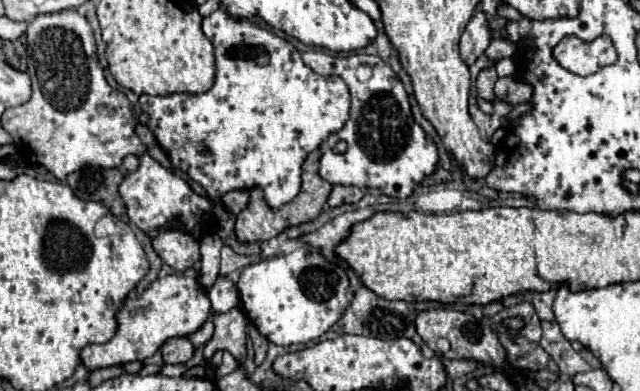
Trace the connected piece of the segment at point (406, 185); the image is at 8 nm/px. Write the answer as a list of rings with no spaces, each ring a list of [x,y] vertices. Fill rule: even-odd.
[[[311,49],[311,51],[301,53],[301,57],[303,57],[303,63],[307,67],[311,67],[315,73],[319,73],[319,75],[337,75],[351,89],[349,121],[343,125],[343,129],[339,129],[337,133],[331,133],[319,147],[319,153],[321,153],[321,157],[319,157],[319,175],[331,185],[355,185],[360,188],[379,189],[385,195],[397,197],[397,199],[411,197],[415,193],[415,189],[421,185],[421,181],[425,177],[429,177],[431,173],[435,173],[435,169],[439,165],[439,153],[437,153],[435,141],[415,121],[415,117],[411,113],[411,105],[409,105],[409,95],[407,95],[401,79],[397,77],[397,73],[391,69],[391,65],[387,65],[377,55],[363,55],[363,53],[329,55],[325,51]],[[359,65],[369,65],[373,69],[371,79],[359,81],[355,77],[355,71],[357,71]],[[339,143],[345,145],[343,151],[337,147]]]

